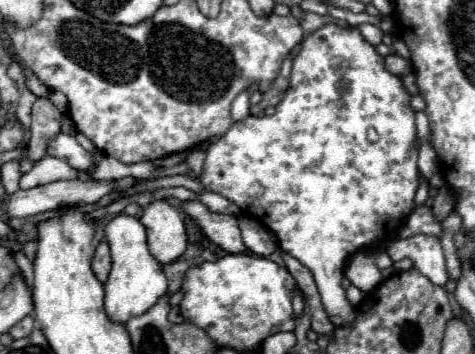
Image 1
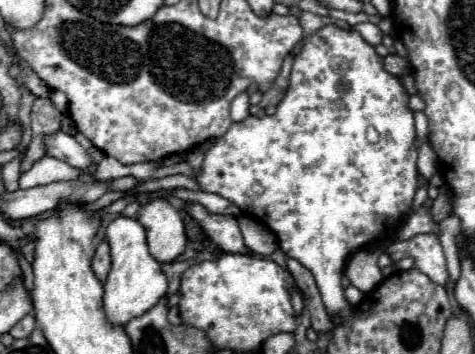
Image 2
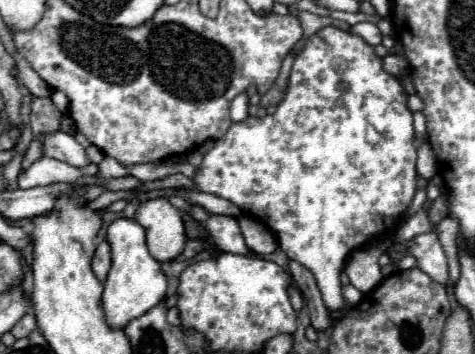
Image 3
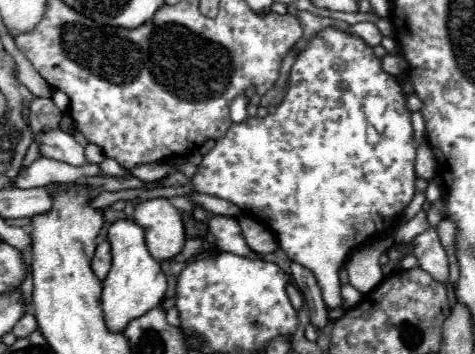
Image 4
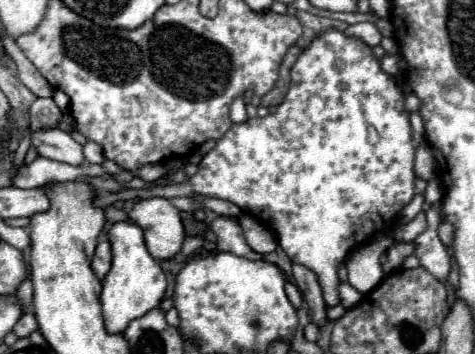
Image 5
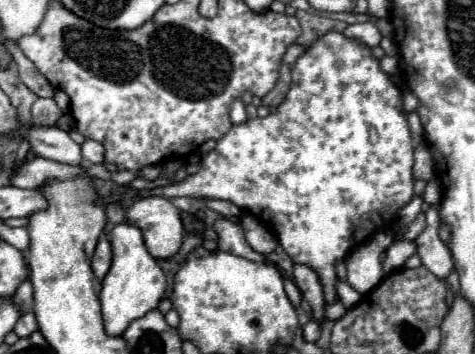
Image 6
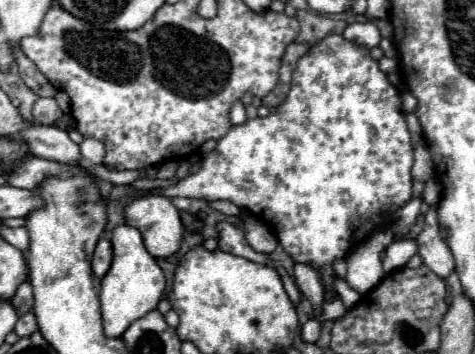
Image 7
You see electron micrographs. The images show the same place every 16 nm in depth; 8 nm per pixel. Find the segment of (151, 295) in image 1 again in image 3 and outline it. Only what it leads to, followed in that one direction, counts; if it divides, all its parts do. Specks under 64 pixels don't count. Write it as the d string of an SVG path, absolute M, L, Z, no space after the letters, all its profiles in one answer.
M118 218L108 226L108 242L112 246L112 268L104 280L102 308L112 330L124 328L128 320L142 316L154 308L166 294L166 276L160 262L154 260L146 248L144 228L132 218Z

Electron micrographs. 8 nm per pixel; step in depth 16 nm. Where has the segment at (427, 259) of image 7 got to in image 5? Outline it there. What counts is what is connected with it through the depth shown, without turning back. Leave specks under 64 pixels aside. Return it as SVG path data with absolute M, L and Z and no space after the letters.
M436 202L432 204L426 212L428 226L426 230L414 240L416 244L416 256L420 258L422 268L426 268L430 274L434 274L438 280L446 280L452 268L452 260L450 254L446 250L446 246L440 242L438 235L438 227L441 222L442 204Z

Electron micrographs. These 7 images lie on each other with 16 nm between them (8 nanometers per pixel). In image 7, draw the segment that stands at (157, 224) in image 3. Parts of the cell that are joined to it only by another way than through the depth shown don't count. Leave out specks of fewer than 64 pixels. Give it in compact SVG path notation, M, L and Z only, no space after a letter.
M148 194L148 196L140 196L134 198L130 204L126 204L124 208L124 224L138 228L144 240L146 250L154 256L154 258L166 258L172 256L178 248L180 248L180 240L182 240L182 232L184 226L180 222L180 214L176 210L176 206L170 202L170 198L160 196L160 194Z

